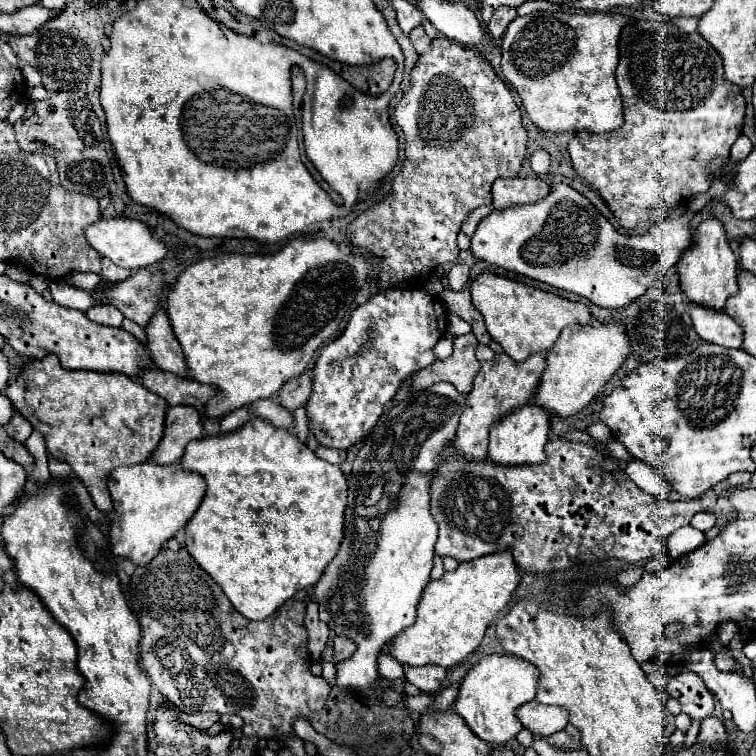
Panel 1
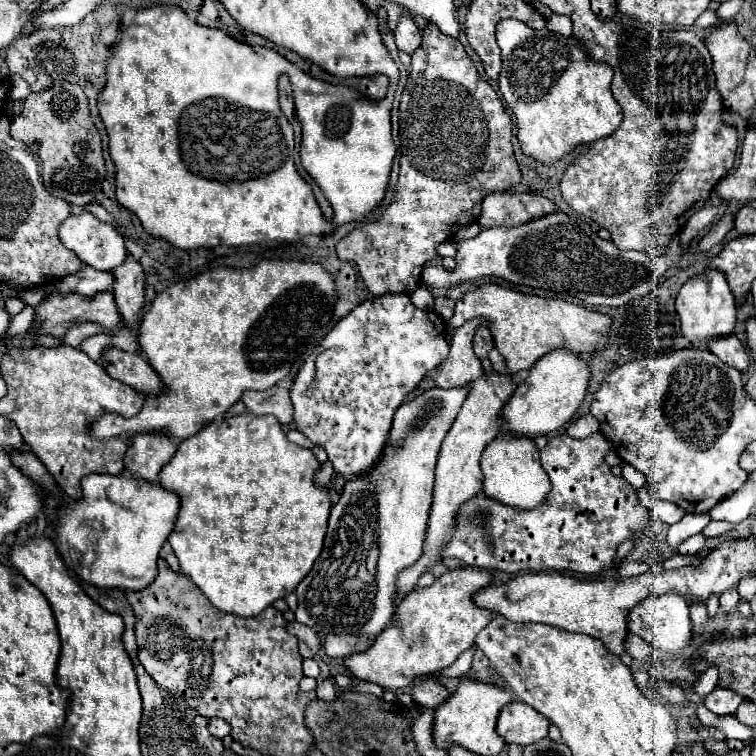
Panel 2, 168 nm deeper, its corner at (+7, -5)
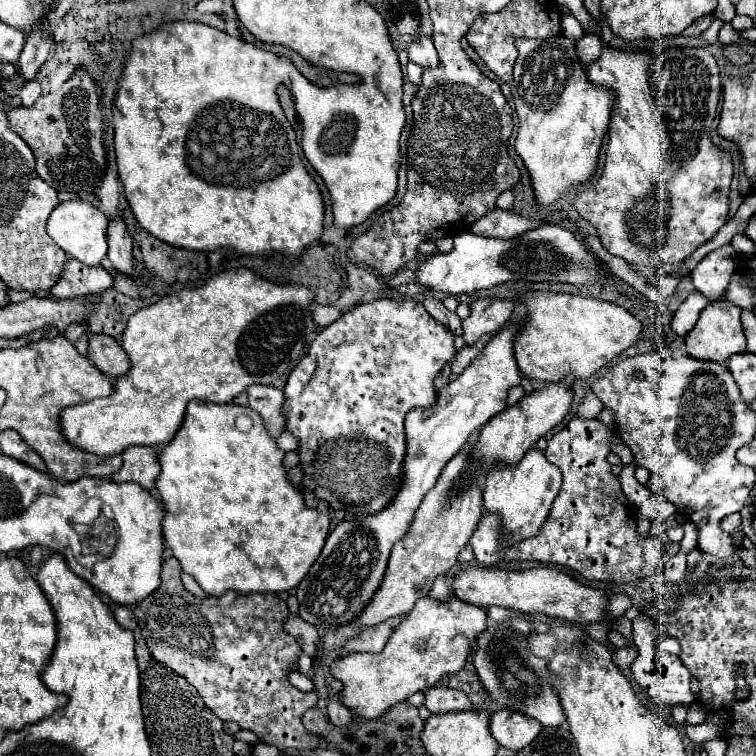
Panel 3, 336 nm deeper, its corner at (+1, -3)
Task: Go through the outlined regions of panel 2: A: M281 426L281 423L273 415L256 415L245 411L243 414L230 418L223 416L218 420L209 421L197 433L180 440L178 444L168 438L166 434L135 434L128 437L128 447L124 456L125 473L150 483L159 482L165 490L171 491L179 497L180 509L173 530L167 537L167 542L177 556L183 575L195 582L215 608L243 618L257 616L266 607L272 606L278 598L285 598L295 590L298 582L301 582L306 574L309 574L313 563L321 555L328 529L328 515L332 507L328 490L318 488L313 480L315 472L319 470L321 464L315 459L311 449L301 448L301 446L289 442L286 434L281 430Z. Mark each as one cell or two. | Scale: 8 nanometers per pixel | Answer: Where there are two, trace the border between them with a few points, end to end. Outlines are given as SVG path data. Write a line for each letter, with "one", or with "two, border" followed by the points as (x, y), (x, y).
A: two, border (177, 444), (174, 454), (160, 468), (157, 477), (158, 481)

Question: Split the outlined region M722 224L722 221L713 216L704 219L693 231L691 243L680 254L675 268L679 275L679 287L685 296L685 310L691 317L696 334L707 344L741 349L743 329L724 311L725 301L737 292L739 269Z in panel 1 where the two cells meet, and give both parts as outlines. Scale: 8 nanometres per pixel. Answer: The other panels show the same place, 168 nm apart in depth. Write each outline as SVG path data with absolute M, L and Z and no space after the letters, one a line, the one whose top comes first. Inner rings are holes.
M716 217L704 219L693 231L691 243L680 254L675 268L679 287L685 299L717 310L724 310L725 301L737 292L738 262L726 237L725 226Z
M683 300L685 310L691 317L696 334L707 344L741 349L743 329L724 310L712 309L705 305Z

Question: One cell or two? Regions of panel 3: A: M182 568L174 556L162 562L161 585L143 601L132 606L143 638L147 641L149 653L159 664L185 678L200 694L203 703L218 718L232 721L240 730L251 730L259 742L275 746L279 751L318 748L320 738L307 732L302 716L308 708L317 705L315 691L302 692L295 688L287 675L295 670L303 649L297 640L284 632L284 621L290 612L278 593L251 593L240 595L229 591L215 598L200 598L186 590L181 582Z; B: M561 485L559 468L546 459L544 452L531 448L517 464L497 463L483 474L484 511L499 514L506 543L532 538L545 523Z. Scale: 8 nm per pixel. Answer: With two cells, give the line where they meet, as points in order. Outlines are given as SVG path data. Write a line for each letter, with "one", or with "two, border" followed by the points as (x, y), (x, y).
A: one
B: one

